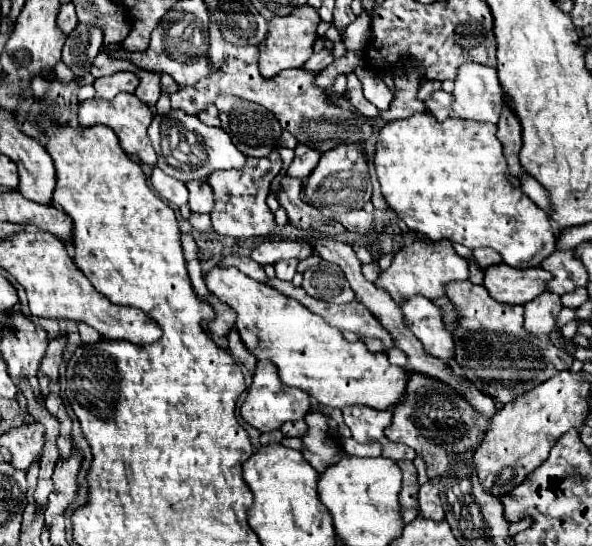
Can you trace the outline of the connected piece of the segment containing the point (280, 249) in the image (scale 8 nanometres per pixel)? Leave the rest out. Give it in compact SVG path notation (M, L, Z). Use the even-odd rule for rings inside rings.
M263 240L257 248L251 250L251 258L259 264L275 264L281 258L307 258L311 254L311 246L303 242L279 242L279 240Z

